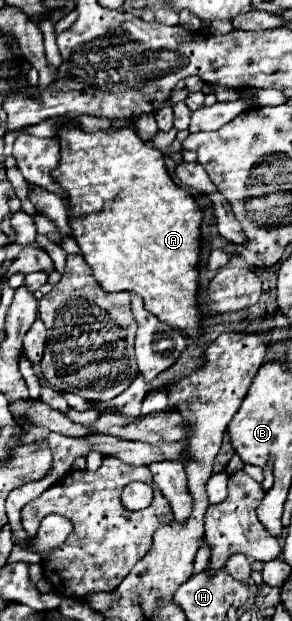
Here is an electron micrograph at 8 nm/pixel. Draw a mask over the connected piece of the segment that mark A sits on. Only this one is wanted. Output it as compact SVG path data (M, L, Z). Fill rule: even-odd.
M75 124L59 128L61 164L53 170L53 178L65 188L71 210L73 238L77 240L83 258L93 268L93 274L105 292L137 292L145 308L169 328L189 336L201 336L201 312L197 308L199 288L199 254L201 254L201 220L203 212L195 198L179 188L167 174L163 152L153 144L143 142L135 130L119 128L113 132L87 134Z

